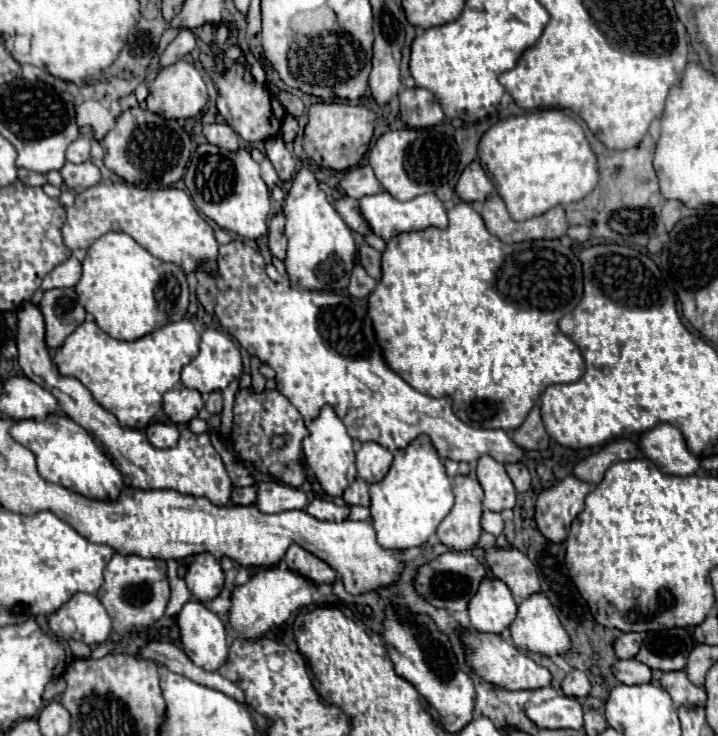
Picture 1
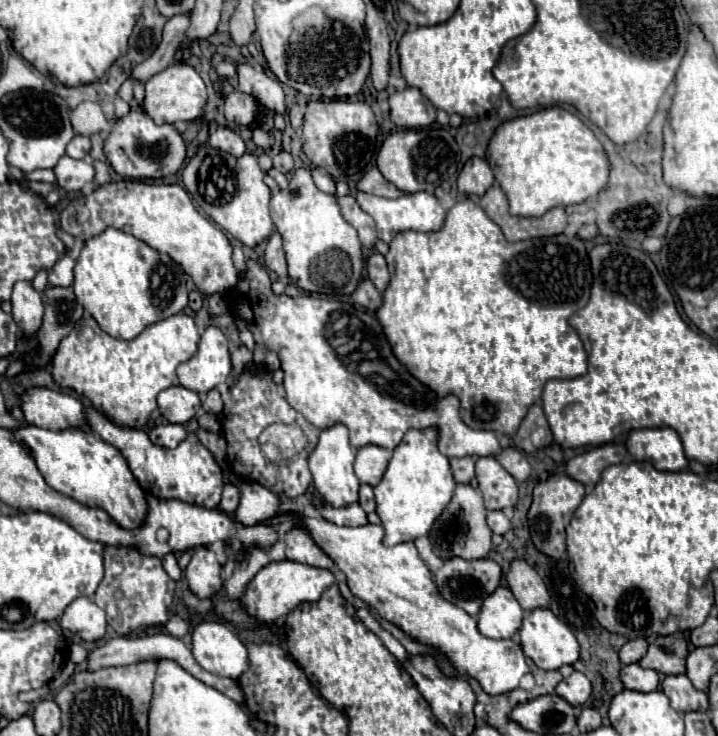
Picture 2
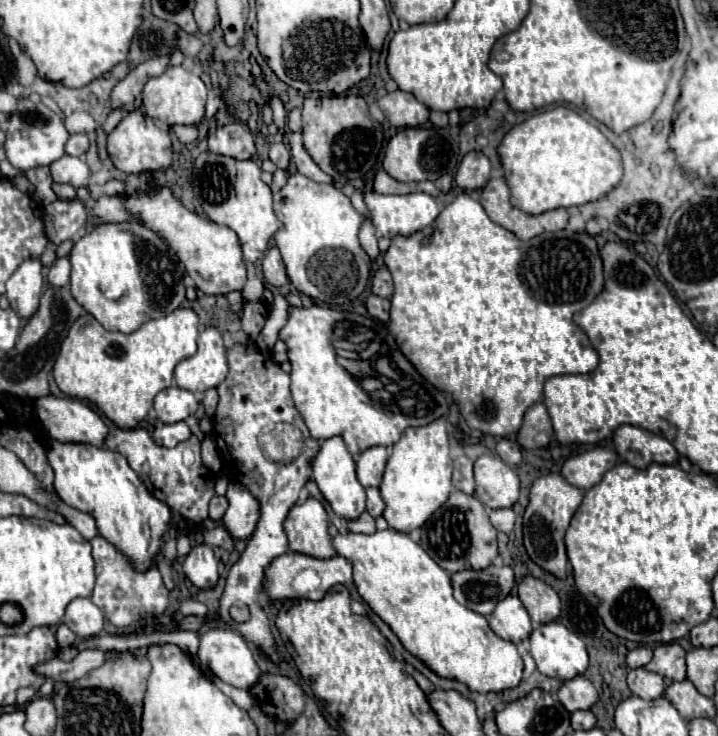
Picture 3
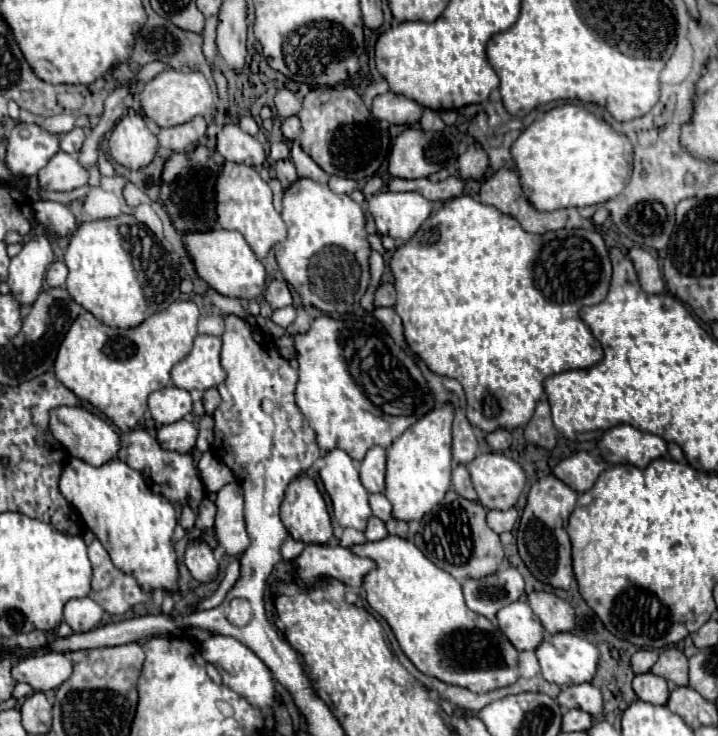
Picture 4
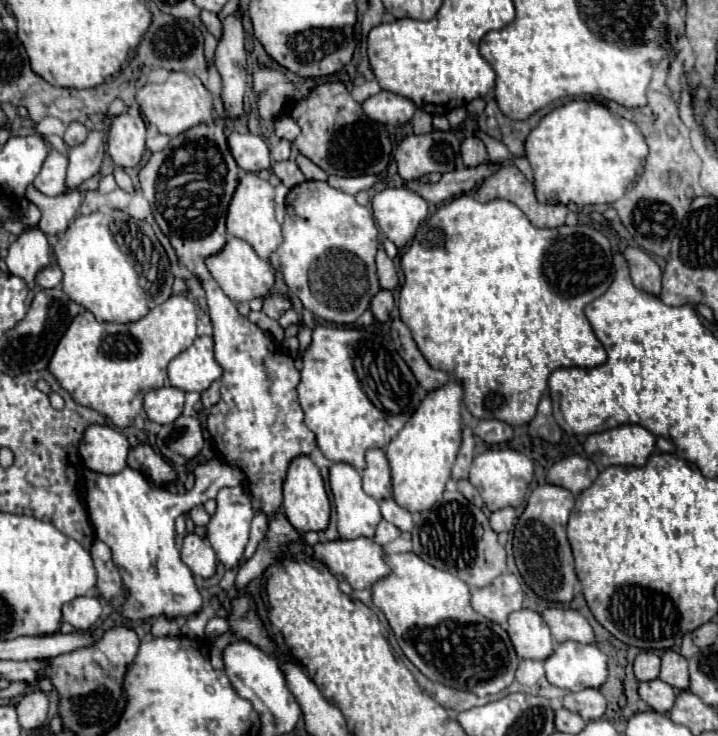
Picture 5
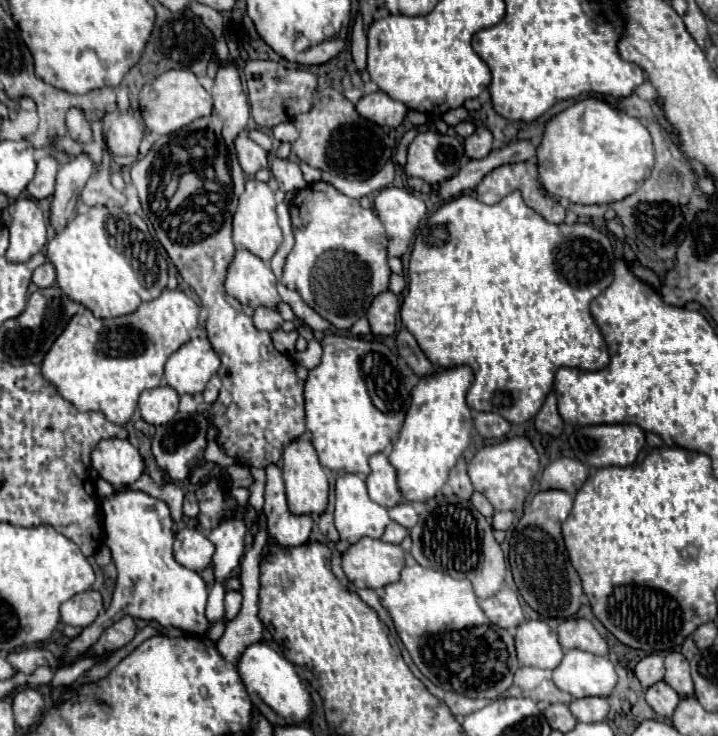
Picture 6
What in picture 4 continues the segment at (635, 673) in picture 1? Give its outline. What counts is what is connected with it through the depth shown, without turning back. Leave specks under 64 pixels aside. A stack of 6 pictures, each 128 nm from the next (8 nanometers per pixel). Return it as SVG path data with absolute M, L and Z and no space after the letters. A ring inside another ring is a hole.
M638 674L634 676L634 692L638 694L638 698L642 702L648 702L648 704L654 704L654 706L664 706L668 702L668 696L670 696L670 690L668 690L668 684L664 678L660 676L654 676L654 674Z

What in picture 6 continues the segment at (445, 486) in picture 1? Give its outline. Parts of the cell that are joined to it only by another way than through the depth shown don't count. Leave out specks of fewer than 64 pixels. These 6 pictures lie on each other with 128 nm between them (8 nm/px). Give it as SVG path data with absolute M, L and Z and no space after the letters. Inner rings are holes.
M470 366L446 368L432 376L422 376L412 388L412 406L398 440L392 444L388 460L396 468L400 490L406 500L430 500L444 486L448 472L454 468L474 426L472 410L466 404L466 392L474 380Z

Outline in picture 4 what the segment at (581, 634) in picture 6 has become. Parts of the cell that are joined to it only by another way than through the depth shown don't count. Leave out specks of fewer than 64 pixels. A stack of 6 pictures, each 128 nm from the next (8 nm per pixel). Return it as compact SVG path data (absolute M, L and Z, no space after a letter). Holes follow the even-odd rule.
M532 592L528 596L528 604L534 610L534 614L540 618L548 634L560 634L560 632L572 632L576 626L574 608L564 602L562 598L548 594L548 592Z

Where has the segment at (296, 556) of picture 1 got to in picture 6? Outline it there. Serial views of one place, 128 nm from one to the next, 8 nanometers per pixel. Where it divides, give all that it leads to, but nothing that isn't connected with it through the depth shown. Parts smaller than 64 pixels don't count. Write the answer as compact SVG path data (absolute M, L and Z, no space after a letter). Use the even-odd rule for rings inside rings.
M308 436L296 438L284 446L282 468L284 468L288 504L292 504L292 512L308 512L310 516L320 516L328 504L328 480Z

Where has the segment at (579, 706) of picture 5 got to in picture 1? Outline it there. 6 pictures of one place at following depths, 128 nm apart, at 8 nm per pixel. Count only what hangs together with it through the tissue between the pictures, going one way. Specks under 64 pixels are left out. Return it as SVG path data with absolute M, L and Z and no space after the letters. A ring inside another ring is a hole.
M572 670L566 674L562 680L562 692L572 698L586 698L590 694L590 680L586 672L582 670Z

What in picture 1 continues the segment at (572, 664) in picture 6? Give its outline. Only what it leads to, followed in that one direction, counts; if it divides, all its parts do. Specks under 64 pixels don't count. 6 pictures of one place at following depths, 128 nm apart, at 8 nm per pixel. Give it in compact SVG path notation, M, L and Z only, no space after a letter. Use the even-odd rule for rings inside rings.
M536 594L520 602L510 634L516 648L548 658L566 654L572 646L568 632L560 624L550 600L544 594Z

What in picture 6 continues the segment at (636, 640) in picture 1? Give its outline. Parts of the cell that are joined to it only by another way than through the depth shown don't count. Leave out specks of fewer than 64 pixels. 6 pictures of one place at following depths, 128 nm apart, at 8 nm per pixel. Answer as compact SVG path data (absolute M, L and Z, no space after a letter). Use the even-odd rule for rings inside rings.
M650 654L646 658L642 658L636 666L636 676L638 680L642 682L644 688L650 688L654 686L656 682L662 682L664 680L664 660L662 656L658 654Z

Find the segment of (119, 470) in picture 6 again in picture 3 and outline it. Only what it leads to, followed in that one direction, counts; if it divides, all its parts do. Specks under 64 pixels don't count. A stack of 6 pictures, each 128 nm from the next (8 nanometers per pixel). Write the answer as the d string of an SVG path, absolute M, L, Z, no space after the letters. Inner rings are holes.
M46 396L34 400L36 408L36 418L42 424L42 428L48 432L52 440L58 442L72 442L72 444L90 444L96 448L104 446L104 440L108 436L108 426L102 422L102 418L82 400L76 398L56 398L56 396Z

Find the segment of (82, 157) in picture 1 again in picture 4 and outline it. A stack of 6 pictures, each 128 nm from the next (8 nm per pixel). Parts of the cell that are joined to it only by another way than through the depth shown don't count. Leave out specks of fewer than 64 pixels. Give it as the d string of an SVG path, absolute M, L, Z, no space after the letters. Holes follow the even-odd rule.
M74 128L60 138L60 150L76 156L78 150L82 148L82 144L84 144L84 138L86 138L86 132L82 128Z

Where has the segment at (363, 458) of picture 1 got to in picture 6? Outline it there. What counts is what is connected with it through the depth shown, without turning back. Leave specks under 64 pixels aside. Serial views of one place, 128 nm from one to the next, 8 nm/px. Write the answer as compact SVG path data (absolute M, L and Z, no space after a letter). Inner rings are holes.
M374 454L370 458L370 470L372 472L366 480L366 486L368 486L370 498L376 504L380 504L384 508L392 508L392 506L404 502L402 492L400 492L398 482L396 482L396 470L388 462L386 454Z

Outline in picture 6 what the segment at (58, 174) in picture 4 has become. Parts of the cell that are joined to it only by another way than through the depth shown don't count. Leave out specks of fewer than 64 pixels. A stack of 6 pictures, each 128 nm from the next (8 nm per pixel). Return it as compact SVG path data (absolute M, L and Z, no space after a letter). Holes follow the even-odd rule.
M52 156L40 158L40 160L36 162L36 174L34 174L34 178L28 182L28 186L26 186L28 196L34 198L34 200L42 200L42 198L52 196L58 168L60 168L60 164L58 164Z

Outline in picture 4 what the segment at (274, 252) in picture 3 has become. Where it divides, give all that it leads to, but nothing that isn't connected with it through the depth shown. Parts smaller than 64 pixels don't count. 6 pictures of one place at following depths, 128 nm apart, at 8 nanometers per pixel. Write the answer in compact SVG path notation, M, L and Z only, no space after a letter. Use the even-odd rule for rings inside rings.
M272 280L266 286L264 298L266 298L266 302L270 304L272 310L278 310L278 308L284 308L284 306L290 306L292 304L292 296L290 296L288 284L286 282L280 282L280 280Z

